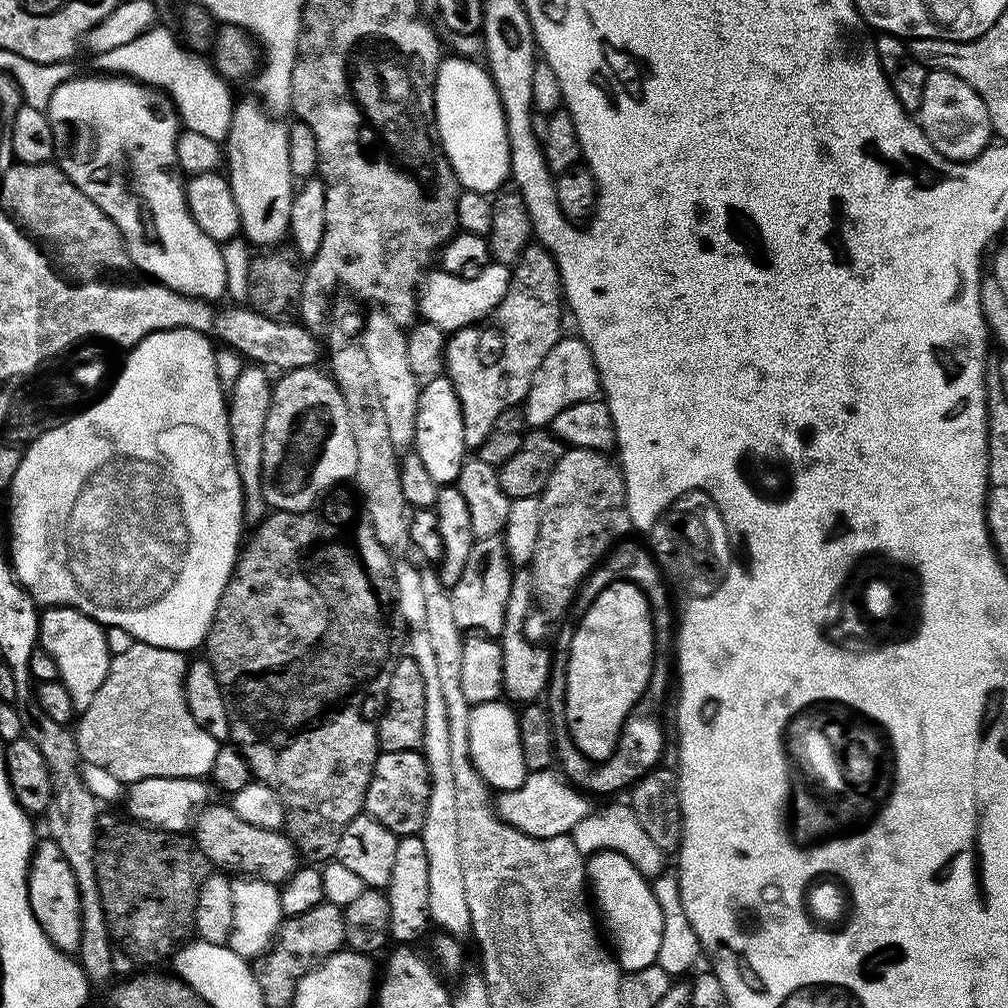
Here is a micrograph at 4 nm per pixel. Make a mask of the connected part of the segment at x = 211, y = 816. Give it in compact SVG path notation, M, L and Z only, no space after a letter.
M212 802L201 808L194 820L195 830L196 843L208 855L209 865L217 869L255 876L257 880L268 880L280 886L293 876L298 867L296 848L283 831L262 830L262 826L250 826L250 822L242 822L242 818L238 818L238 814L234 814L227 803Z

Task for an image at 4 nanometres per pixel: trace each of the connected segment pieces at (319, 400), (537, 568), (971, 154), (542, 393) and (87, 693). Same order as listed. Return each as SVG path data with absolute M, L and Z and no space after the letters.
M318 369L285 371L272 386L270 414L262 434L262 494L265 505L277 512L313 507L329 490L356 475L358 450L354 450L346 402L331 375L323 376Z
M569 447L562 458L558 458L558 466L554 466L554 474L550 474L550 482L546 482L539 497L538 546L534 546L530 565L538 615L531 621L530 628L544 632L551 620L558 619L567 610L568 604L570 608L588 573L613 547L616 519L619 516L621 519L626 512L624 475L611 455Z
M938 70L937 72L929 71L926 78L926 86L922 89L922 106L916 113L916 120L926 138L929 138L930 144L948 160L964 163L978 157L991 145L994 133L992 130L992 119L986 104L982 98L978 96L978 92L966 86L966 82L962 82L962 78L958 78L954 74L950 74L946 70Z
M565 335L552 347L550 354L546 354L542 366L534 374L528 395L522 401L525 425L536 430L543 429L551 425L552 419L562 414L566 406L597 399L599 392L600 375L586 342L579 335Z
M48 606L40 612L39 647L54 658L60 671L58 680L64 684L76 706L87 706L108 674L110 651L107 634L98 621L91 620L76 608Z

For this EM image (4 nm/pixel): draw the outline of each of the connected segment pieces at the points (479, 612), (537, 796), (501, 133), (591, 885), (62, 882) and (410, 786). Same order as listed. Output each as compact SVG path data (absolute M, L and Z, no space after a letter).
M499 535L481 536L473 543L462 578L458 578L450 590L450 610L454 610L454 622L461 630L469 628L470 633L489 638L499 637L504 632L506 598L510 598L513 571L514 565Z
M556 770L529 772L528 777L522 782L522 786L518 786L509 792L500 792L497 797L494 800L496 815L501 820L505 820L510 826L522 830L522 834L533 836L534 838L554 838L555 836L571 833L572 828L578 826L578 822L582 822L582 818L586 818L590 811L587 798L574 785L567 784L556 773Z
M459 54L441 59L434 90L434 132L461 189L492 194L509 179L510 146L498 90L487 67L474 61Z
M594 852L586 860L586 884L621 969L633 972L657 963L663 932L662 910L653 885L637 870L634 862L617 852Z
M44 838L36 845L32 854L32 867L28 874L28 897L34 910L34 918L42 926L52 944L60 951L75 953L80 947L80 895L78 882L74 882L74 870L66 862L66 854L50 838Z
M381 751L376 757L370 786L366 786L364 812L374 818L374 822L382 822L382 826L386 826L386 830L390 830L398 838L415 836L423 826L430 792L431 778L428 776L427 762L419 751Z

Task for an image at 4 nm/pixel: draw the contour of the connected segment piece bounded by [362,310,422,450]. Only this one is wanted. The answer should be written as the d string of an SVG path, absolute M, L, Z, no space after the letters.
M372 310L363 321L362 339L374 370L374 379L378 381L378 394L382 394L382 407L386 410L386 419L390 425L390 442L394 442L397 450L411 449L416 443L416 411L422 384L411 372L405 329L395 324L388 312Z

